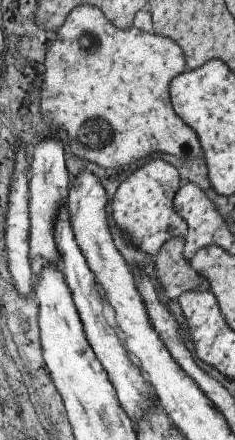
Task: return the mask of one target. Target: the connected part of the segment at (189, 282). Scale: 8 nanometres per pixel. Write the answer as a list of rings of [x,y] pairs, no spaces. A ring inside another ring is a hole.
[[[183,237],[168,239],[156,253],[157,281],[162,288],[163,299],[177,299],[184,291],[203,292],[207,287],[204,279],[191,269],[183,257]]]

